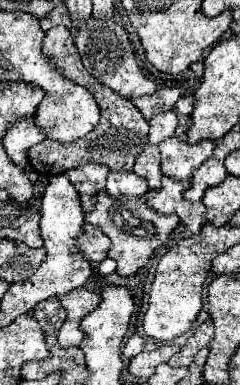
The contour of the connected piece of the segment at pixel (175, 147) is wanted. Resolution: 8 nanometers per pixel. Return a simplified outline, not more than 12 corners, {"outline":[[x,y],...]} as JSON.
{"outline":[[171,136],[159,144],[161,170],[189,180],[213,154],[215,142],[187,144]]}

